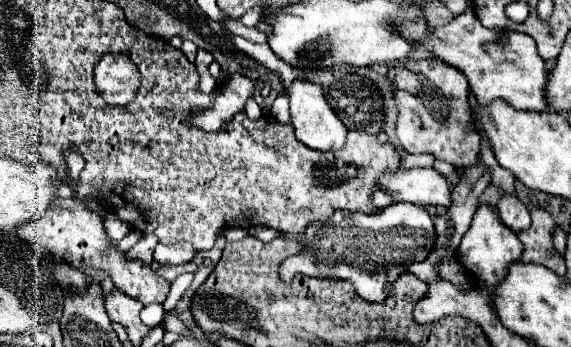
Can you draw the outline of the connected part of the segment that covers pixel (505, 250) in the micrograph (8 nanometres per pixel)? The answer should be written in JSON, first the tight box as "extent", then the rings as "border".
{"extent":[456,205,524,289],"border":[[[480,205],[474,213],[468,233],[462,237],[462,243],[460,243],[460,249],[456,251],[456,255],[458,255],[458,261],[464,261],[468,271],[472,271],[480,281],[484,281],[490,289],[494,289],[506,277],[508,267],[512,263],[520,261],[522,249],[524,247],[522,247],[518,235],[512,229],[504,227],[496,209],[492,209],[488,205]]]}

